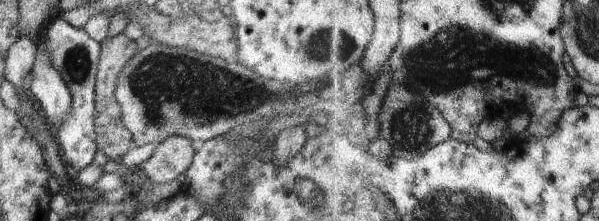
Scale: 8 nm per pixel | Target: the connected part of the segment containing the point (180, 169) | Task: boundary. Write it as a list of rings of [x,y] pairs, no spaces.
[[[168,136],[159,142],[151,157],[142,163],[143,170],[149,180],[166,184],[179,179],[192,163],[196,155],[197,145],[182,136]]]

